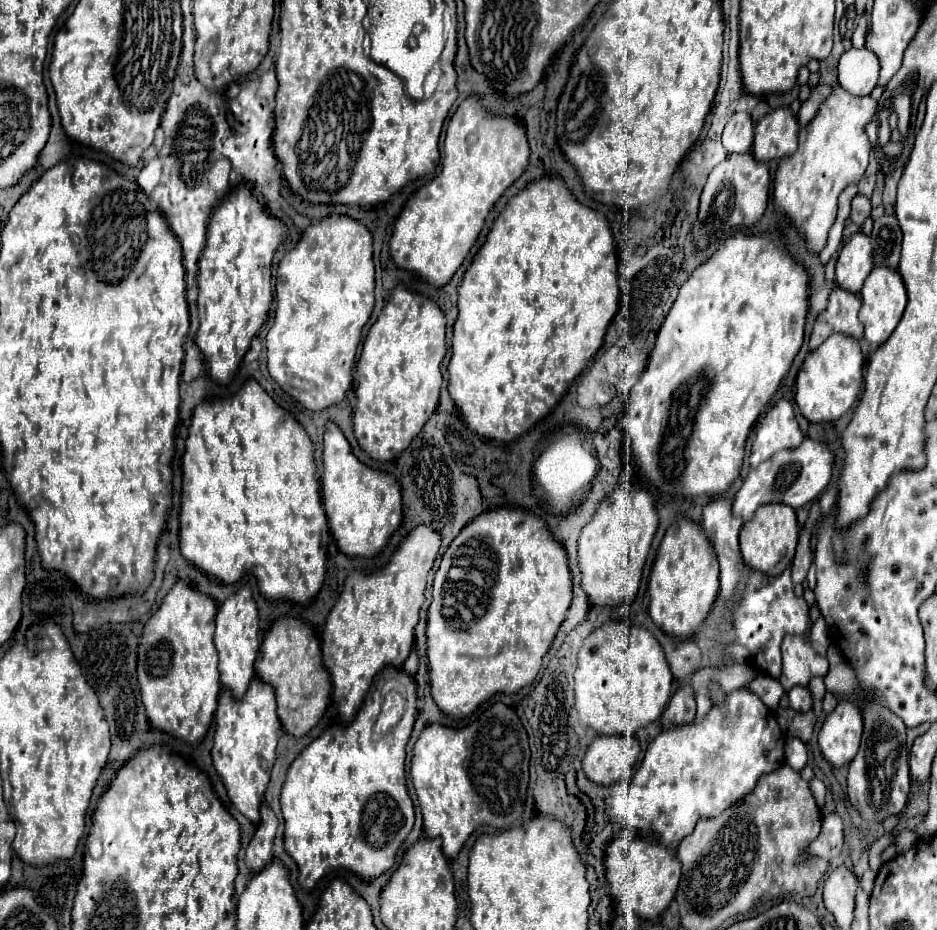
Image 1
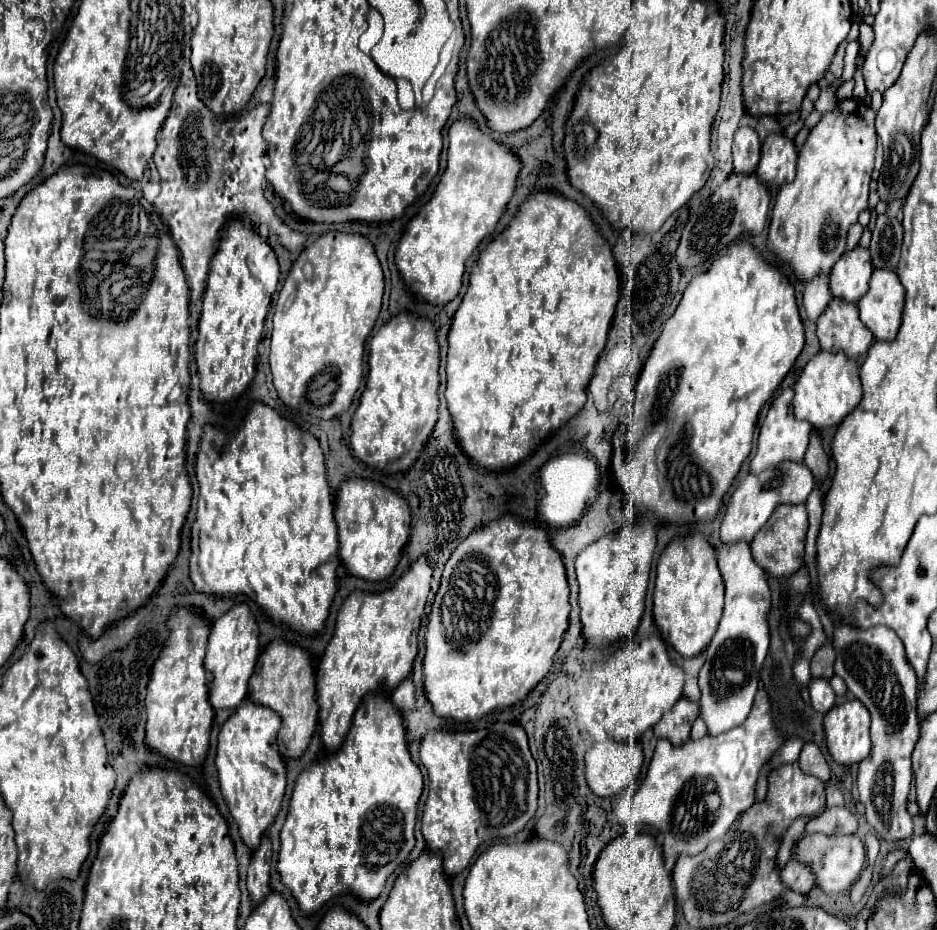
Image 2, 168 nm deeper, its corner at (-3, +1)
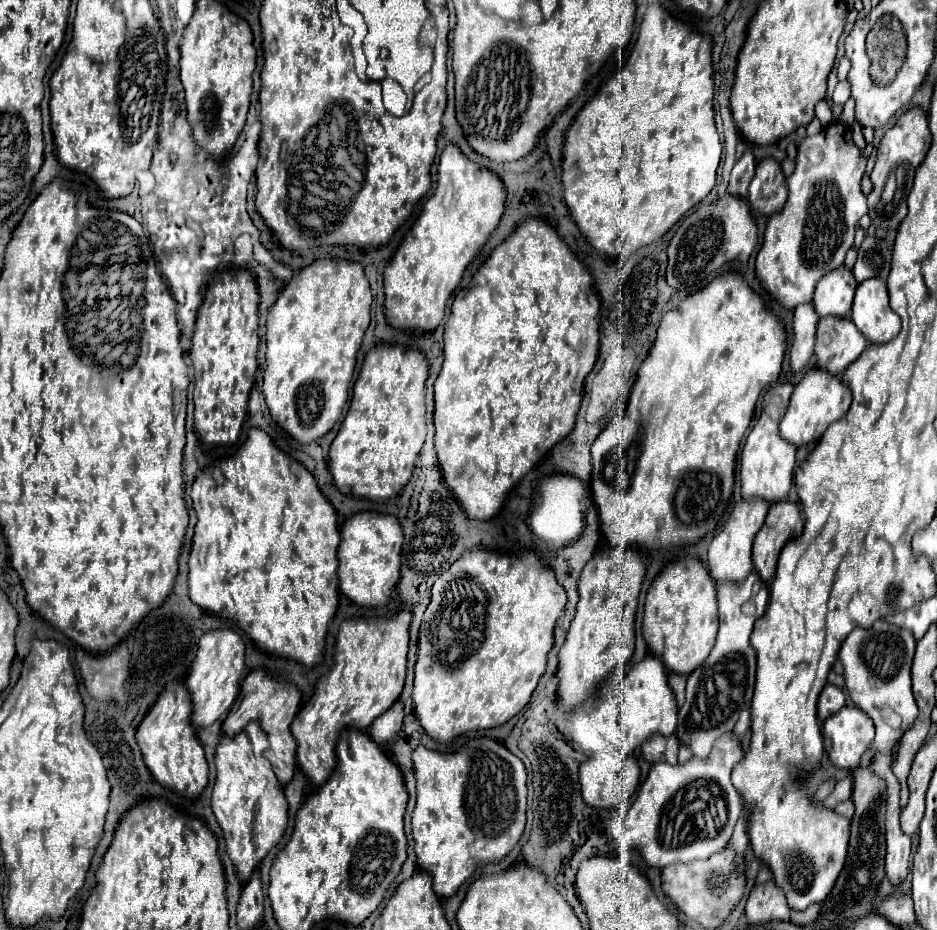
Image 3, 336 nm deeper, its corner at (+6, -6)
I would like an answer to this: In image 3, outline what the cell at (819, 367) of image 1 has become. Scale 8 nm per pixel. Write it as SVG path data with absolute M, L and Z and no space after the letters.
M810 368L790 396L788 410L780 422L780 436L796 446L820 440L832 422L846 416L850 404L852 404L852 392L848 386L842 384L838 376L830 376L830 372L822 372L820 368Z

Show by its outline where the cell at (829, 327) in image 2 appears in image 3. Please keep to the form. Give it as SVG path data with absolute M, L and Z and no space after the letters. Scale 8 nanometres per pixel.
M824 316L818 320L816 332L816 360L818 366L834 376L844 370L864 352L866 338L848 318Z

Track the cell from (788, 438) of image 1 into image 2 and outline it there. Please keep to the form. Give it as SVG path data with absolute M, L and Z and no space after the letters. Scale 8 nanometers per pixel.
M785 389L771 405L761 431L759 431L759 439L757 439L757 451L753 455L753 459L749 461L749 471L751 473L761 473L765 469L777 467L783 461L803 461L803 455L807 451L809 445L809 433L811 433L811 425L807 425L807 421L797 421L795 415L791 413L791 399L793 399L793 389Z

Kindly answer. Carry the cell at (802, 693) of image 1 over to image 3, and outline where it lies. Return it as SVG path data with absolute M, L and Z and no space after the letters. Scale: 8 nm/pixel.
M826 684L818 696L818 720L826 720L830 714L838 712L846 702L846 696L840 688Z

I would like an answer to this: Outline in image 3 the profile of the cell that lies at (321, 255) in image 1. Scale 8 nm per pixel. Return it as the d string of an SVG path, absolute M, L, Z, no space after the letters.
M318 258L302 268L268 310L266 322L266 372L264 372L264 398L270 416L298 442L306 444L322 438L338 422L342 408L348 400L348 386L352 382L356 352L362 344L364 332L370 324L372 294L364 270L358 262L346 258Z

